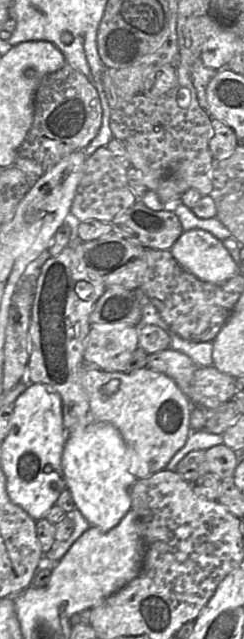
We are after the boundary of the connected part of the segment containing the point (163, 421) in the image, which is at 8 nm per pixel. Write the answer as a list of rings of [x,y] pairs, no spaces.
[[[84,361],[82,385],[88,397],[91,420],[108,422],[118,429],[130,451],[131,473],[137,479],[149,477],[165,469],[175,453],[186,443],[189,436],[189,418],[193,405],[176,382],[166,374],[148,367],[137,369],[131,373],[107,372]]]

